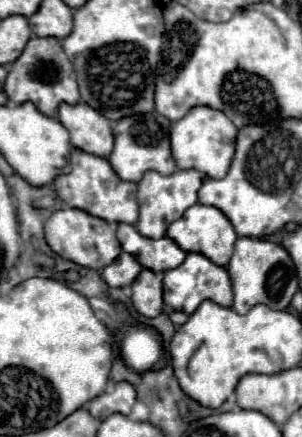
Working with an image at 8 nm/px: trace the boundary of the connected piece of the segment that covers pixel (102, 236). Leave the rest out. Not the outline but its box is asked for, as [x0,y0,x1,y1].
[44,208,122,270]

